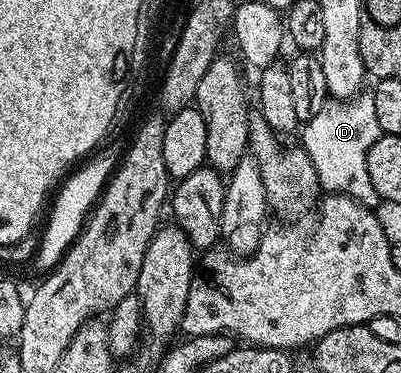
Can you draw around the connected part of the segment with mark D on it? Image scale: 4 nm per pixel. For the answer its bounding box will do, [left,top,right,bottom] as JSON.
[301,91,382,209]

